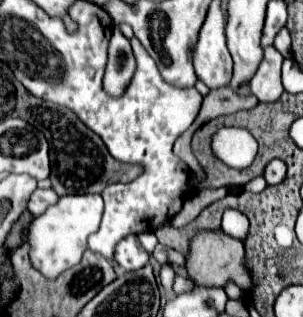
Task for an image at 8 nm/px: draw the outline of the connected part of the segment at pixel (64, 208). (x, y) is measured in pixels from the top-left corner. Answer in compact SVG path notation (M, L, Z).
M68 194L62 196L52 208L48 208L42 216L34 218L28 230L30 242L30 260L32 266L38 268L44 276L56 278L60 272L76 266L86 250L86 240L92 232L100 228L104 212L104 200L100 194Z

